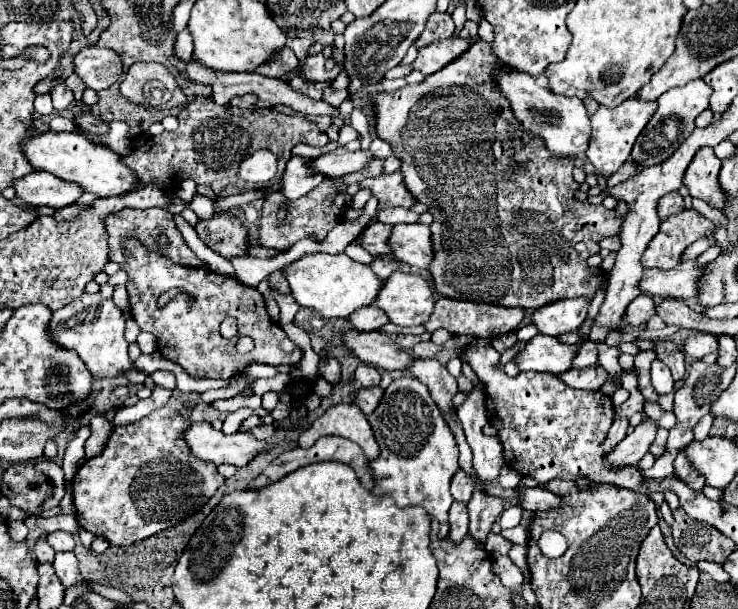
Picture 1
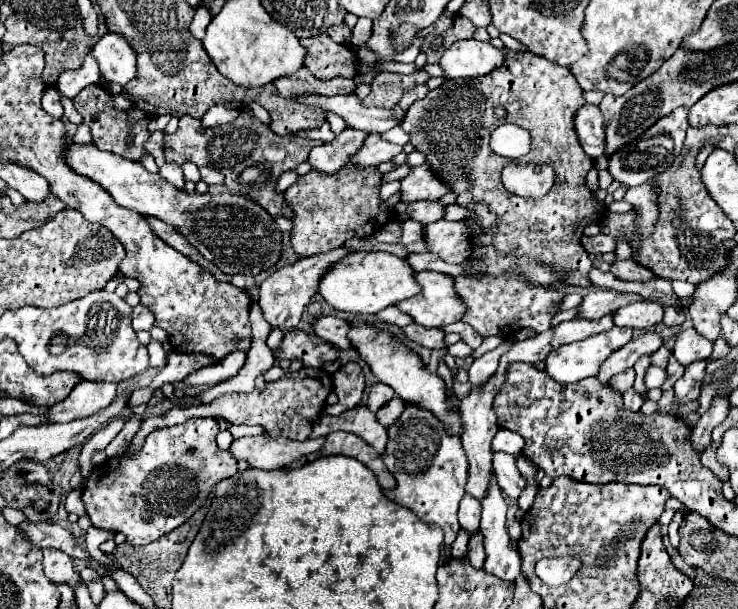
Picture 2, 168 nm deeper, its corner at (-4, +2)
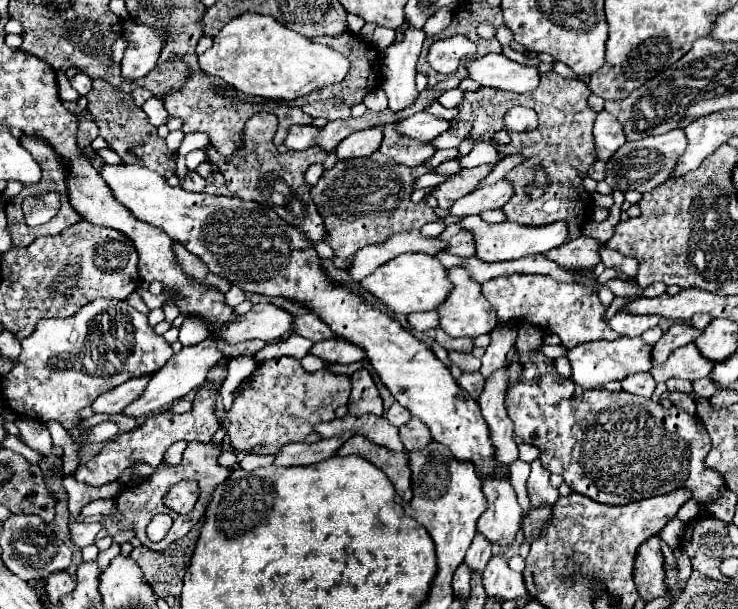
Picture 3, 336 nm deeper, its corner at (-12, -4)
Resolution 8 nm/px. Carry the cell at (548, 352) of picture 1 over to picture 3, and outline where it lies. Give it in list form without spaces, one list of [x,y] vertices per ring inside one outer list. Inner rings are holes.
[[[640,336],[636,338],[616,338],[616,340],[596,340],[596,342],[584,342],[574,346],[568,352],[568,360],[572,366],[572,380],[584,388],[602,388],[612,380],[622,380],[630,374],[650,370],[650,350],[652,346],[646,344]]]

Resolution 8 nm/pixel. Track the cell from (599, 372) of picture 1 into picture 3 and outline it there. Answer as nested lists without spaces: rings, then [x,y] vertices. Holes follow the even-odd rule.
[[[670,326],[670,330],[656,342],[654,350],[652,350],[652,364],[658,366],[658,364],[664,364],[664,360],[668,360],[668,356],[688,344],[688,342],[694,342],[696,338],[700,336],[700,330],[692,328],[692,326]]]

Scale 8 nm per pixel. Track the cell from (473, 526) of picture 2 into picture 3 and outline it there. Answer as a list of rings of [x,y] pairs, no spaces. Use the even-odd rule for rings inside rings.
[[[476,532],[472,544],[470,544],[468,552],[466,552],[468,566],[472,570],[476,570],[476,572],[482,572],[490,556],[492,556],[492,542],[488,538],[484,538],[480,532]]]

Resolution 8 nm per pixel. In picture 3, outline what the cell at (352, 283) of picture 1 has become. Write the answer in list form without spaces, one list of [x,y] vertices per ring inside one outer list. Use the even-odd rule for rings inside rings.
[[[402,254],[394,260],[388,260],[370,276],[360,282],[360,288],[384,302],[384,306],[394,314],[412,314],[434,310],[450,294],[452,284],[448,282],[446,268],[430,254]]]

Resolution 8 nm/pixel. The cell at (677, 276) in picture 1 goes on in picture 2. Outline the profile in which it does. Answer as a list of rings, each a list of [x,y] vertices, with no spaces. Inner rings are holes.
[[[614,258],[610,262],[610,272],[622,280],[632,280],[632,282],[648,282],[648,280],[656,280],[656,276],[644,268],[644,266],[638,266],[632,258],[628,260],[618,260]]]

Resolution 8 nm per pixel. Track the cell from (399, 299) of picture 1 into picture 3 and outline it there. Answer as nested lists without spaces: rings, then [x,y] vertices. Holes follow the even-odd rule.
[[[450,268],[448,270],[448,278],[450,278],[450,282],[452,282],[454,288],[448,294],[448,298],[436,308],[438,318],[440,318],[440,328],[448,336],[452,336],[452,338],[456,338],[456,336],[476,338],[476,336],[488,334],[492,328],[496,328],[494,310],[492,310],[490,302],[484,298],[484,294],[480,292],[480,284],[474,282],[464,268]]]

